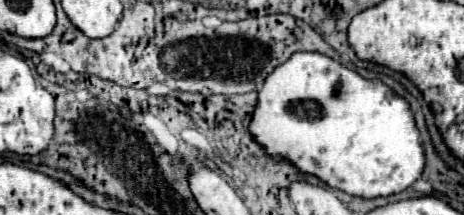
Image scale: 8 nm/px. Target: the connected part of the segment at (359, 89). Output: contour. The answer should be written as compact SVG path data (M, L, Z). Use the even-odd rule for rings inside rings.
M294 53L266 77L248 129L272 159L290 161L300 173L314 175L334 189L364 199L400 193L424 169L424 149L410 105L382 81L362 79L322 53Z

